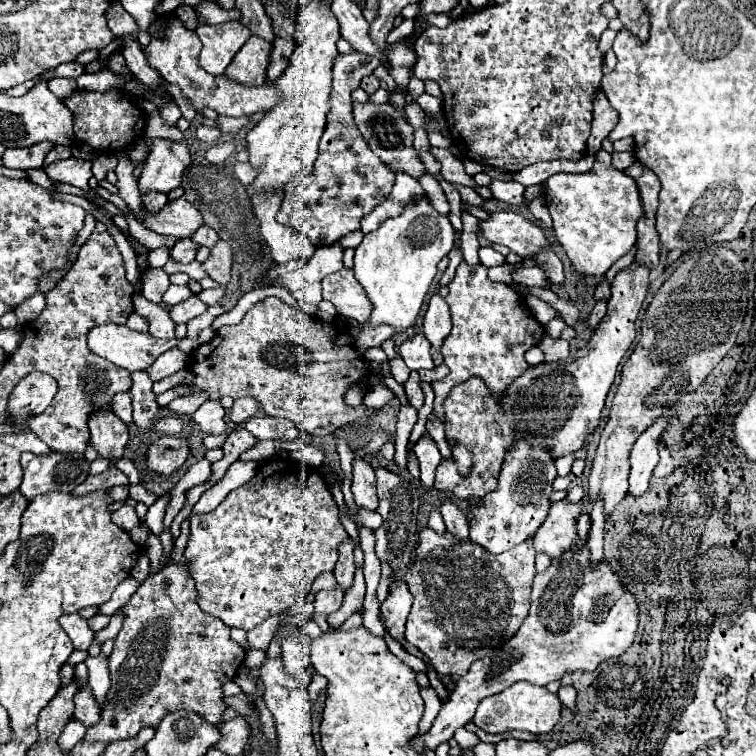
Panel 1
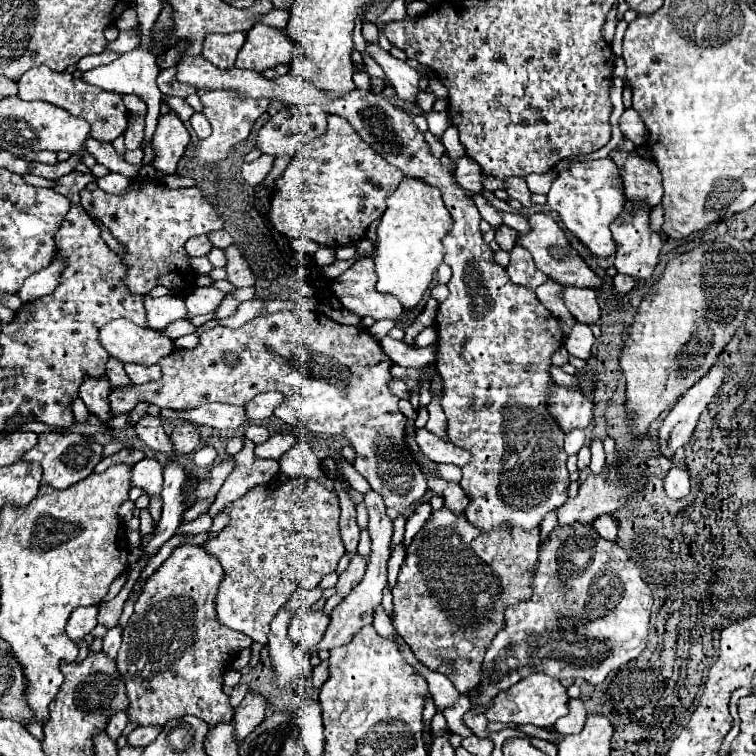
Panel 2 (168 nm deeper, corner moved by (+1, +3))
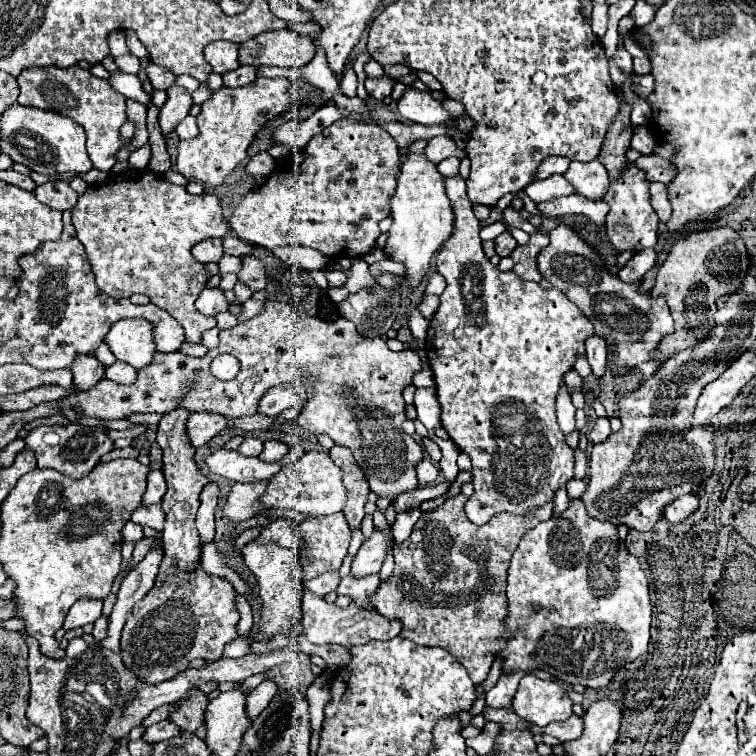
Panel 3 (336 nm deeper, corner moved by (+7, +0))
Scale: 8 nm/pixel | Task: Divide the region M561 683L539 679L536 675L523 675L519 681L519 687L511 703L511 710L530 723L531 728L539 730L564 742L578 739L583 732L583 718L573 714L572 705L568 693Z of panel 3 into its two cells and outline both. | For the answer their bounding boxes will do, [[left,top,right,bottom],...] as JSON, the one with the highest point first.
[[511,675,573,730],[539,714,583,743]]

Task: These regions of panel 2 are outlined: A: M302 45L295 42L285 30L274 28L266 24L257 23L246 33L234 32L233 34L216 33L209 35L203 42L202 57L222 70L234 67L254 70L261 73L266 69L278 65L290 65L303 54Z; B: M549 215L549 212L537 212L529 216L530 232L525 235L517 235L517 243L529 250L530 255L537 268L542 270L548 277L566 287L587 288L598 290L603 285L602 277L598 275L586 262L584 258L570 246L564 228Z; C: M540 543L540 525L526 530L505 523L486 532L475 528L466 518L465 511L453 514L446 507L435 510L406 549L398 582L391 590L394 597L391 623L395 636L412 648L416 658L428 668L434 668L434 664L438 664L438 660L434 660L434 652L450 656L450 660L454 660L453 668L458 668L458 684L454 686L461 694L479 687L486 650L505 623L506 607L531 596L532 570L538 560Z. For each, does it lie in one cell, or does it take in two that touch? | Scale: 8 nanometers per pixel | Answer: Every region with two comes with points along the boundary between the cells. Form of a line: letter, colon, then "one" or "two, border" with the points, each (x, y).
A: two, border (245, 33), (245, 39), (234, 60), (235, 66)
B: one
C: one

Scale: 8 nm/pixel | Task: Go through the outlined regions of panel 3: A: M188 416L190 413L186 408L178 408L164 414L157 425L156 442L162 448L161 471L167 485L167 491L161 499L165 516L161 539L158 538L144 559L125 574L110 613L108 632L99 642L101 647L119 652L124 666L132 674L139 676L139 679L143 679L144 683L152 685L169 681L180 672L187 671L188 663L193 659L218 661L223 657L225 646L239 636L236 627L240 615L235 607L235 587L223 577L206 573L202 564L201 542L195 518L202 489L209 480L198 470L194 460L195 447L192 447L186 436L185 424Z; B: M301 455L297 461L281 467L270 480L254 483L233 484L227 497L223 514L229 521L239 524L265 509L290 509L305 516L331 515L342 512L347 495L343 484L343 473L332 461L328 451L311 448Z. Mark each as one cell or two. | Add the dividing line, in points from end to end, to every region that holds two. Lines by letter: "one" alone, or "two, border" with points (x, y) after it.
A: two, border (161, 539), (162, 557), (153, 584), (132, 607), (126, 618), (121, 628), (119, 651)
B: two, border (268, 480), (257, 499), (258, 504), (262, 508)

